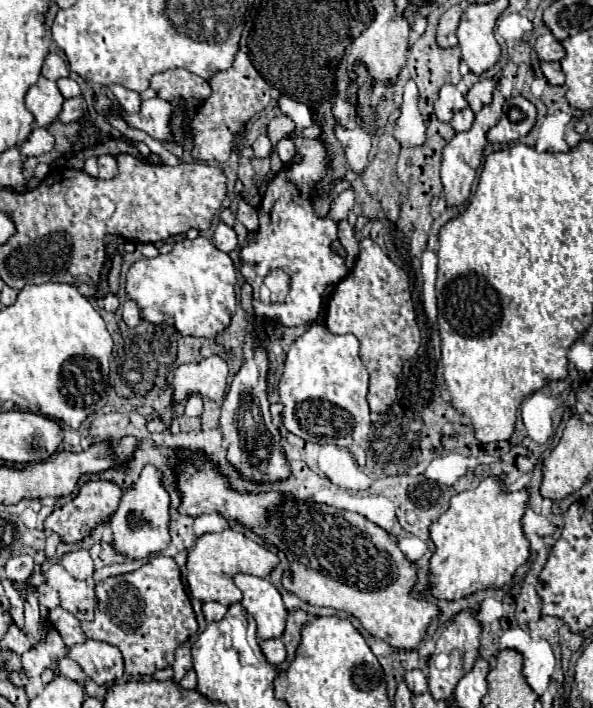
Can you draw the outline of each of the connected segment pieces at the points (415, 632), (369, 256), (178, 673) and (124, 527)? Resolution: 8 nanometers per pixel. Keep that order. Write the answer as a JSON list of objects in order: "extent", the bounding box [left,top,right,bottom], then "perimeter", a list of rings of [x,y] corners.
[{"extent":[178,461,440,649],"perimeter":[[[186,461],[178,469],[178,489],[184,495],[180,513],[192,517],[220,513],[236,519],[286,553],[290,563],[286,589],[290,593],[310,605],[332,607],[356,617],[370,635],[388,641],[396,649],[416,649],[420,645],[440,609],[426,599],[412,597],[418,573],[382,527],[366,521],[358,513],[330,505],[286,501],[280,493],[244,495],[228,487],[214,463],[204,463],[196,471],[188,471],[188,463],[192,461]]]},{"extent":[324,239,420,411],"perimeter":[[[372,239],[360,241],[360,255],[352,271],[336,285],[334,295],[328,301],[324,325],[334,335],[352,333],[358,339],[360,359],[370,373],[370,411],[388,411],[396,399],[402,363],[404,359],[414,357],[420,345],[420,329],[414,319],[408,275],[398,269]]]},{"extent":[172,643,192,683],"perimeter":[[[182,643],[182,645],[176,649],[176,661],[174,661],[172,669],[174,669],[174,677],[172,677],[172,679],[174,679],[176,683],[186,675],[188,669],[192,669],[192,655],[190,655],[188,643]]]},{"extent":[110,465,170,559],"perimeter":[[[146,465],[140,477],[122,493],[118,509],[110,519],[114,531],[112,543],[118,553],[130,559],[144,559],[168,547],[170,543],[168,521],[170,521],[170,495],[166,491],[166,485],[162,483],[162,473],[154,465]]]}]

